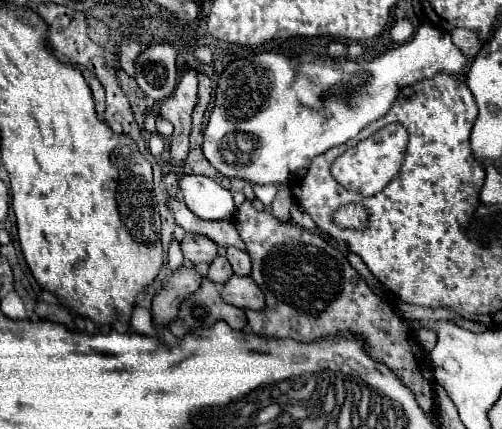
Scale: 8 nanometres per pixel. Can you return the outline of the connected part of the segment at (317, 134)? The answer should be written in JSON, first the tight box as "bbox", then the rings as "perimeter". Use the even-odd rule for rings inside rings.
{"bbox":[202,23,466,185],"perimeter":[[[430,23],[420,25],[412,41],[388,49],[384,55],[356,63],[352,59],[324,61],[314,55],[288,59],[278,53],[260,53],[254,59],[238,59],[230,63],[218,79],[214,109],[204,129],[202,151],[208,163],[224,177],[244,179],[256,185],[286,183],[292,173],[306,169],[316,155],[346,143],[356,137],[362,127],[382,117],[398,97],[398,91],[422,79],[430,79],[438,73],[462,77],[466,69],[464,53],[452,43],[448,31],[440,31]]]}

